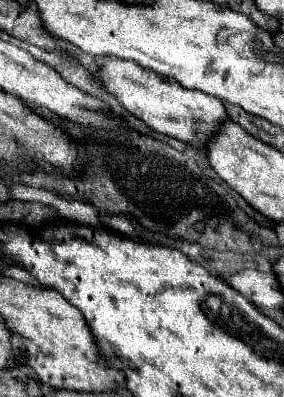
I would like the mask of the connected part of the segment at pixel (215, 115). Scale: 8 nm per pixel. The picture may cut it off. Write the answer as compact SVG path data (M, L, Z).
M107 56L103 64L97 68L93 78L111 94L119 104L133 116L137 116L141 122L145 122L151 130L177 138L181 142L189 144L199 144L207 140L209 134L219 126L221 120L227 118L225 106L219 98L213 98L209 94L197 92L197 90L187 90L177 84L177 80L161 76L157 72L149 72L141 68L139 64L131 60L121 60Z

